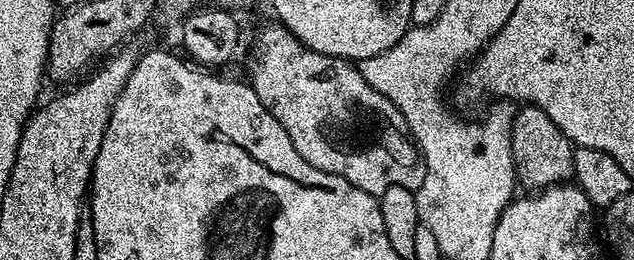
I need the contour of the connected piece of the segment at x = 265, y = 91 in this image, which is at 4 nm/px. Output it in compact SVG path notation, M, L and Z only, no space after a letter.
M276 21L270 23L270 27L265 27L258 33L257 40L253 43L253 55L257 58L257 72L254 73L253 79L251 78L251 86L255 89L259 101L263 101L266 109L273 114L275 121L279 121L279 125L283 125L283 129L287 129L287 137L291 137L291 145L295 145L295 149L299 149L299 157L303 157L303 161L307 161L315 169L323 169L327 173L335 173L339 177L343 177L351 185L363 189L363 193L368 195L379 197L387 189L391 189L391 185L403 185L403 189L411 189L416 193L423 185L425 161L421 157L417 144L413 142L405 126L405 118L401 116L399 109L395 109L392 101L383 97L383 93L379 93L379 89L371 89L371 85L367 85L367 81L363 81L363 75L359 73L356 62L339 59L335 55L319 53L300 43L281 23Z

